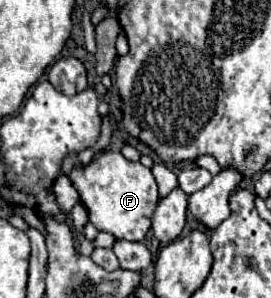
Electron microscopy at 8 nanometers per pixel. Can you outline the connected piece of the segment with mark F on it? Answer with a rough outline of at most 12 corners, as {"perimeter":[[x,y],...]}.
{"perimeter":[[122,153],[72,169],[98,231],[142,241],[158,205],[150,169]]}

